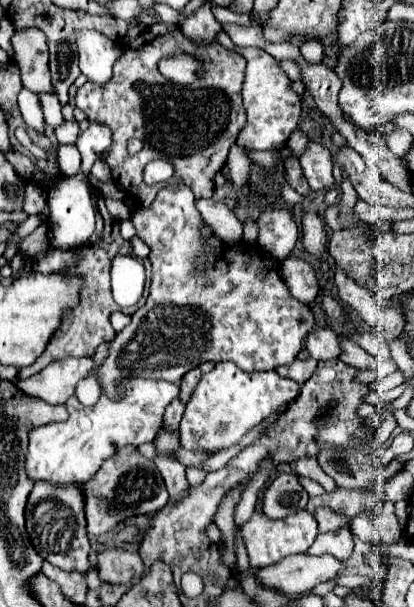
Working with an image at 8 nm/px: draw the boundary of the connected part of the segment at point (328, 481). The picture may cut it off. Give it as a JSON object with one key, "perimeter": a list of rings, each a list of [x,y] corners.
{"perimeter":[[[316,458],[292,460],[292,462],[290,462],[290,468],[292,468],[292,472],[296,472],[296,474],[300,474],[300,476],[312,478],[312,480],[318,482],[326,492],[334,492],[334,490],[336,490],[336,482],[318,466]]]}

